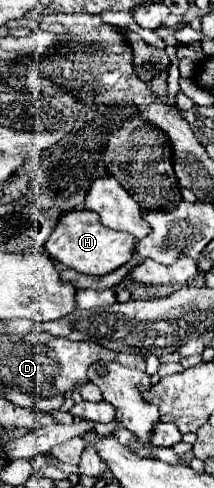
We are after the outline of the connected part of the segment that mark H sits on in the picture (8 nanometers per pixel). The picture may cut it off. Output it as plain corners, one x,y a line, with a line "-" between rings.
88,209
70,211
58,219
56,229
46,241
46,249
58,263
86,275
108,275
114,269
126,265
134,253
134,237
124,231
112,231
100,225
98,215

